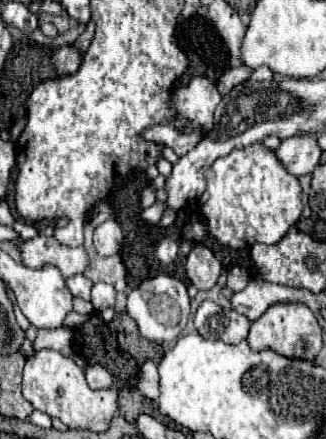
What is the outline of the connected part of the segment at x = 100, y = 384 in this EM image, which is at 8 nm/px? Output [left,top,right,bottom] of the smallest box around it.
[86,364,112,390]

